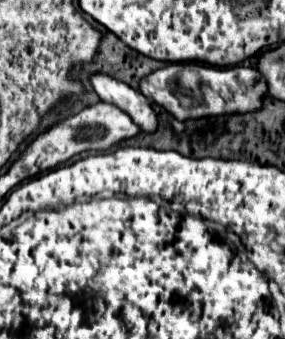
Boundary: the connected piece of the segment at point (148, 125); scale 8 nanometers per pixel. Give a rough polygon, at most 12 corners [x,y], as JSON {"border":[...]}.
{"border":[[94,74],[104,102],[124,110],[142,132],[156,132],[150,100],[128,84]]}

